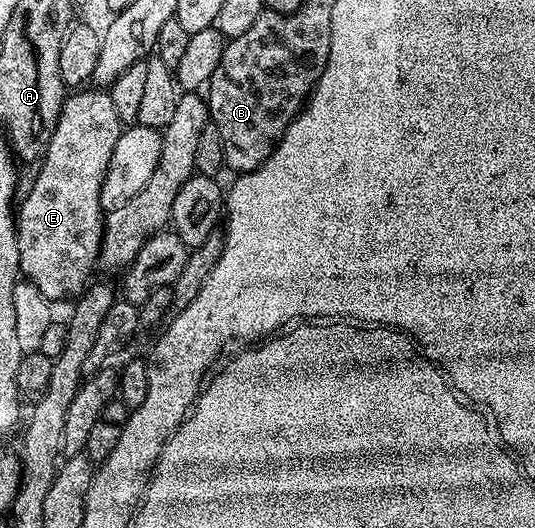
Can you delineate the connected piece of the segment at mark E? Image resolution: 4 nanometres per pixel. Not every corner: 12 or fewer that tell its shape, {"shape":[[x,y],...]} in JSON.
{"shape":[[69,93],[19,203],[21,275],[53,304],[97,269],[122,123]]}

